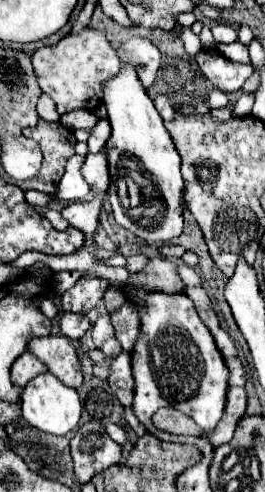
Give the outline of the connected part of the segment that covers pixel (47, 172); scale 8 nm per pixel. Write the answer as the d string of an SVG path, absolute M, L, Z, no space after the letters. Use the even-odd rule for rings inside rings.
M39 119L39 125L25 129L25 137L31 137L39 141L41 151L43 151L43 165L39 169L39 175L21 181L21 189L37 189L41 193L55 193L57 183L63 177L65 163L71 155L75 155L75 137L73 131L63 127L61 123L49 123Z

